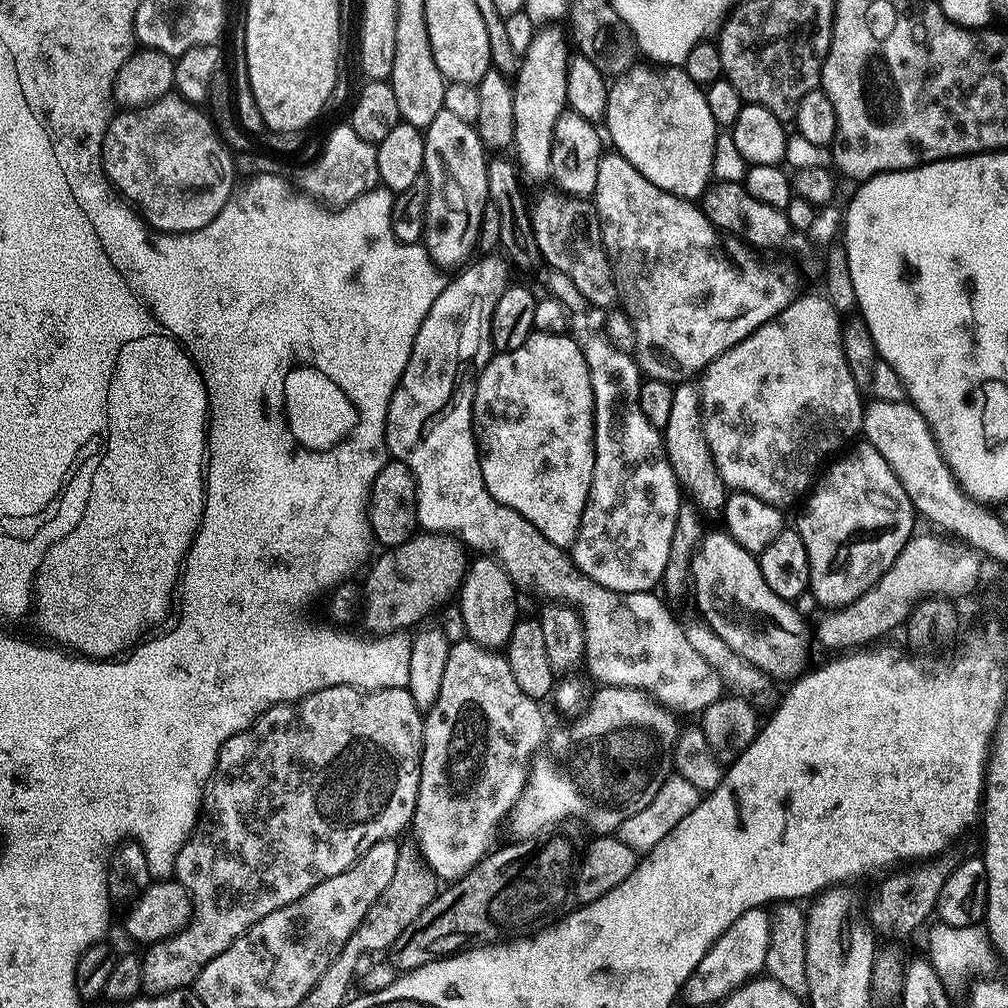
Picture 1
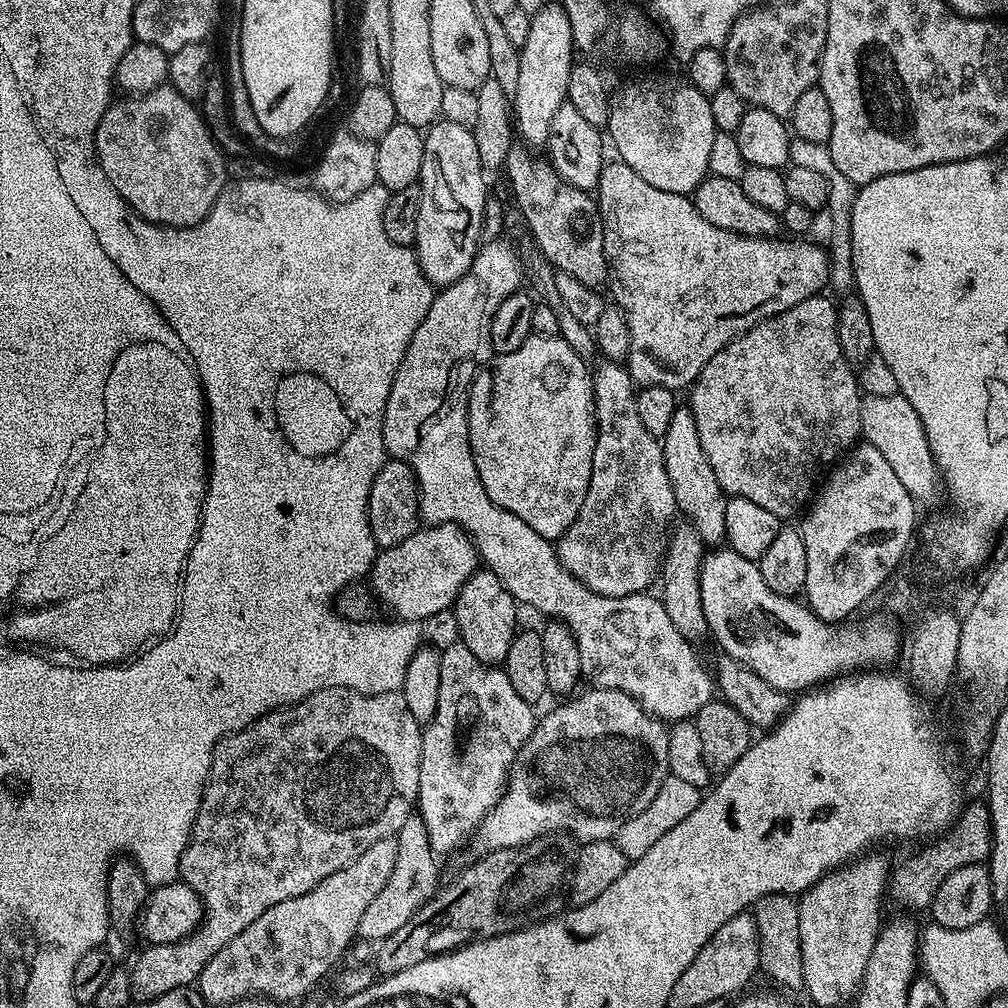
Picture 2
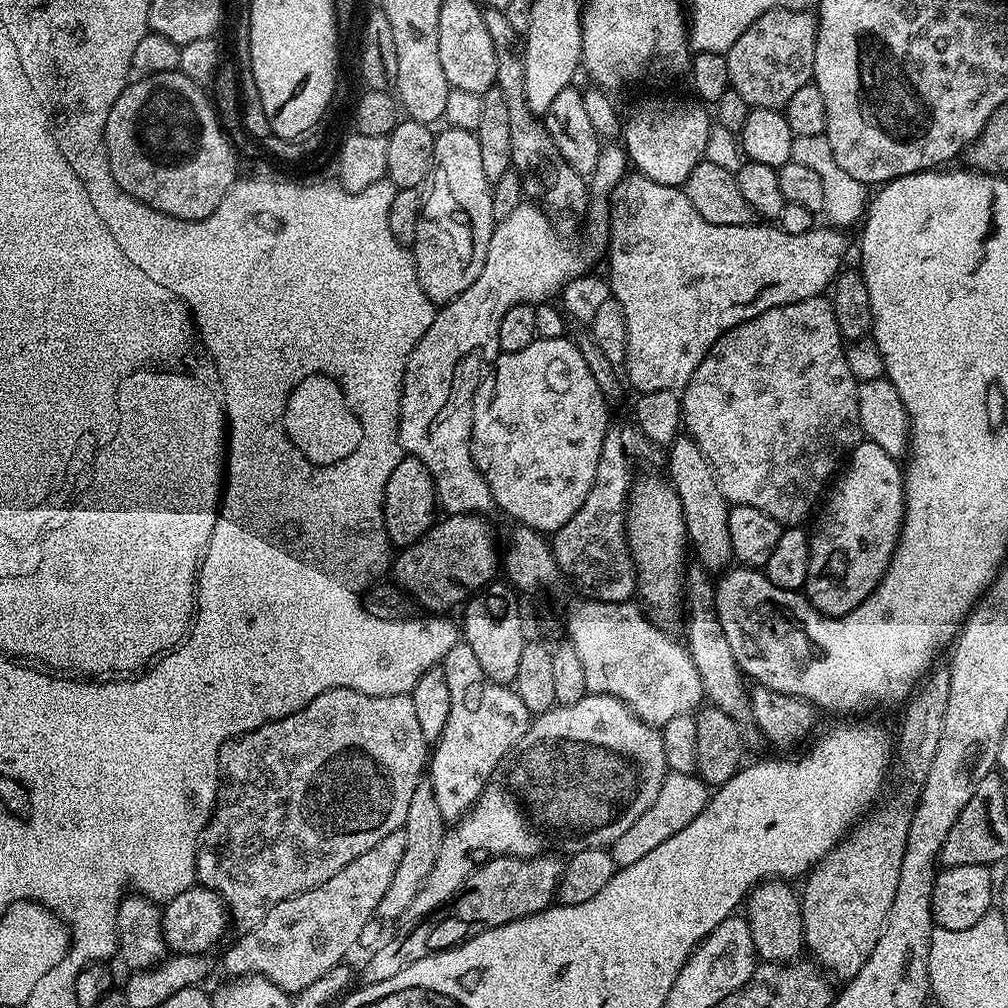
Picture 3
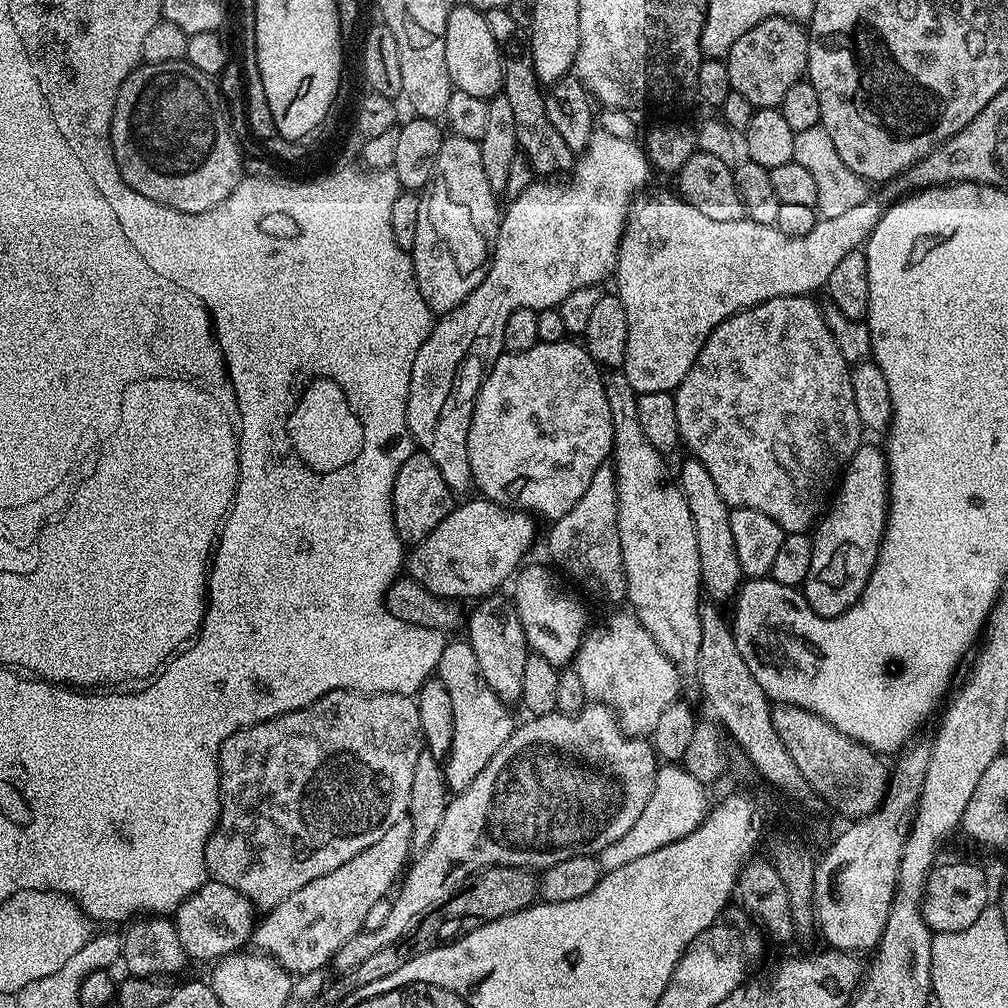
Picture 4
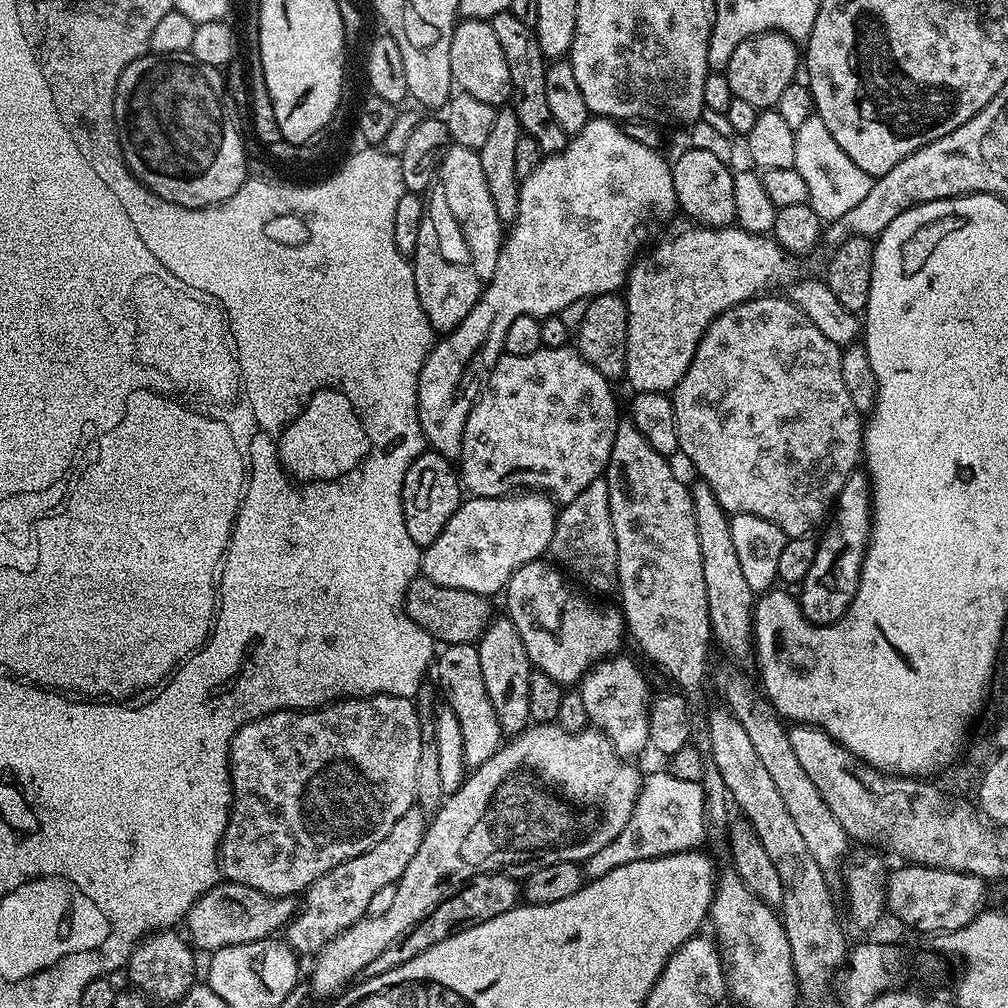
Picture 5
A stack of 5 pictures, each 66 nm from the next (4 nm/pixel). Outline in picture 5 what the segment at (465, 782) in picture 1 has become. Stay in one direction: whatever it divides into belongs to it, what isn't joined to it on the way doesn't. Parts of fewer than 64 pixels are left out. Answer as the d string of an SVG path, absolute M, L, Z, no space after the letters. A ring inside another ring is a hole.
M449 644L439 649L434 660L434 676L444 691L443 699L458 714L462 726L462 754L469 769L482 766L502 746L498 714L490 702L486 682L482 682L482 662L478 662L476 644Z

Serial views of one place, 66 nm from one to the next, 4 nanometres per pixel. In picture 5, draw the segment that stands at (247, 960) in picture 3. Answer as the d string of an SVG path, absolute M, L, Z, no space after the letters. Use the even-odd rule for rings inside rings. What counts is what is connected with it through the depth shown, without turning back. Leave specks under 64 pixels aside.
M414 806L394 822L390 834L382 838L370 850L334 866L322 878L318 878L309 888L302 893L295 916L286 925L286 943L293 952L301 957L315 957L317 952L326 946L342 930L354 926L364 916L369 915L372 899L379 894L383 888L391 889L400 881L402 874L406 874L406 866L418 854L418 846L424 841L424 830L426 827L426 816L419 807ZM425 819L425 820L424 820ZM388 860L392 860L388 864ZM400 860L400 861L396 861ZM304 955L304 956L303 956Z

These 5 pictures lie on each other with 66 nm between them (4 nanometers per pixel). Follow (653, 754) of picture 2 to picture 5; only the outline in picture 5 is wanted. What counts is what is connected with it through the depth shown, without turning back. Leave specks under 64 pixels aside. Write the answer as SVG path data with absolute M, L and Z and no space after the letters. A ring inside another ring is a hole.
M555 722L551 724L533 723L515 738L509 740L512 741L509 744L507 741L486 762L482 762L482 766L471 769L467 773L464 785L457 792L445 795L444 803L436 809L430 823L425 827L424 841L422 846L418 846L418 854L414 854L414 859L406 866L406 874L402 874L402 878L394 886L394 891L391 893L391 895L393 894L392 901L377 916L375 914L366 915L358 922L354 922L354 926L342 930L342 934L338 934L330 942L326 942L326 946L322 946L322 950L316 953L311 961L311 964L313 963L312 992L314 995L332 998L343 992L363 973L366 966L370 966L370 962L374 962L374 958L378 958L378 954L382 954L382 950L386 950L386 946L390 946L390 942L394 942L394 938L398 938L398 934L410 930L410 926L414 926L414 922L418 922L426 914L430 914L430 910L434 910L434 906L438 906L438 902L442 902L453 888L459 888L470 877L477 876L480 872L502 872L513 878L526 878L534 870L538 870L542 866L550 866L554 862L570 862L571 860L587 862L591 856L598 854L598 850L602 850L602 846L609 845L614 838L618 837L618 834L622 834L622 830L630 821L630 816L634 814L635 803L638 802L642 772L632 765L635 763L631 759L620 756L618 750L614 750L614 746L605 732L601 732L595 726L583 728L581 732L567 732Z

